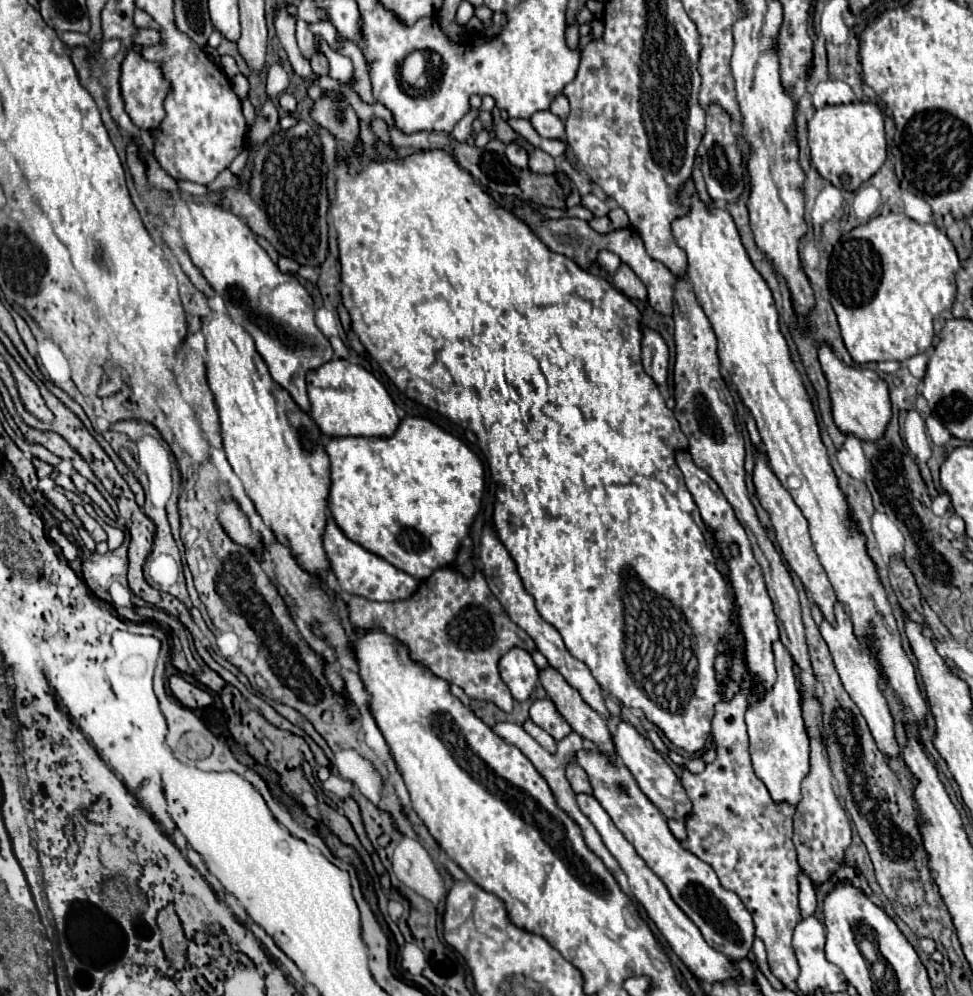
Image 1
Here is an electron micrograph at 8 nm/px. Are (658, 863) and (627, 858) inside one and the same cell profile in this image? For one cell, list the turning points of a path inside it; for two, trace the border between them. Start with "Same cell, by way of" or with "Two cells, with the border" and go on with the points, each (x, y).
Two cells, with the border (622, 832), (624, 838), (634, 846), (638, 856), (646, 862), (646, 866), (662, 880), (667, 890)

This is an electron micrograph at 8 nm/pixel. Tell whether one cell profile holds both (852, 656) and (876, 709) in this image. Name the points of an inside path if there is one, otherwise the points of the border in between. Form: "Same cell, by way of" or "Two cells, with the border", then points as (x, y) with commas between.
Same cell, by way of (867, 683)

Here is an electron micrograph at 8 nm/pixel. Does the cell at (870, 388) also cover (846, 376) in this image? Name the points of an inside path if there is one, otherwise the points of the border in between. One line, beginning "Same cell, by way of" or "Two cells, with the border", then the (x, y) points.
Same cell, by way of (869, 387)

